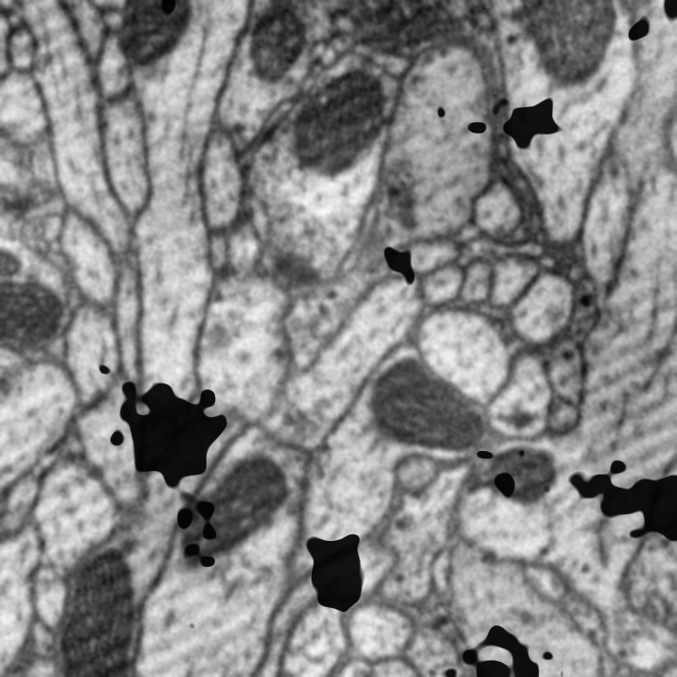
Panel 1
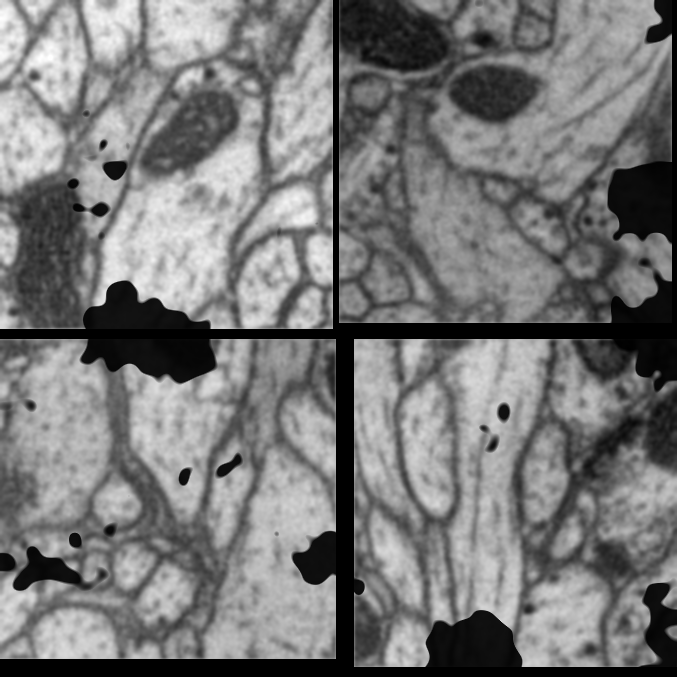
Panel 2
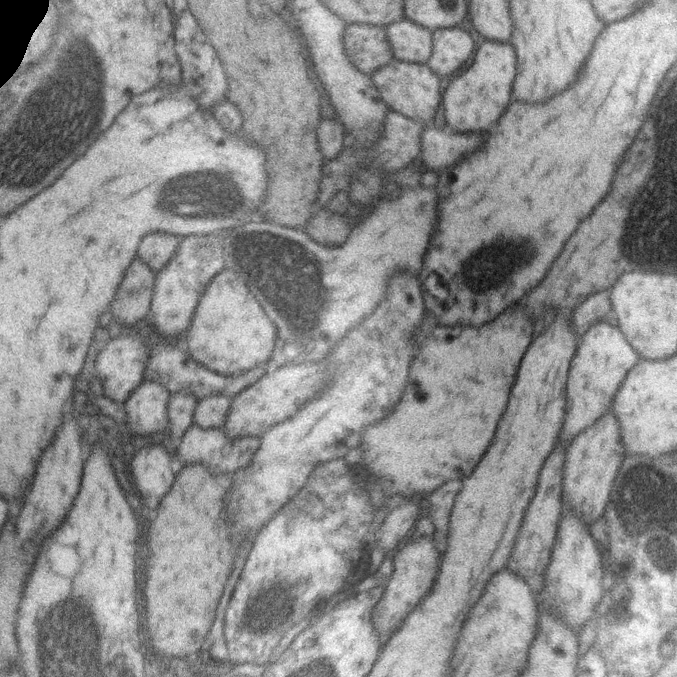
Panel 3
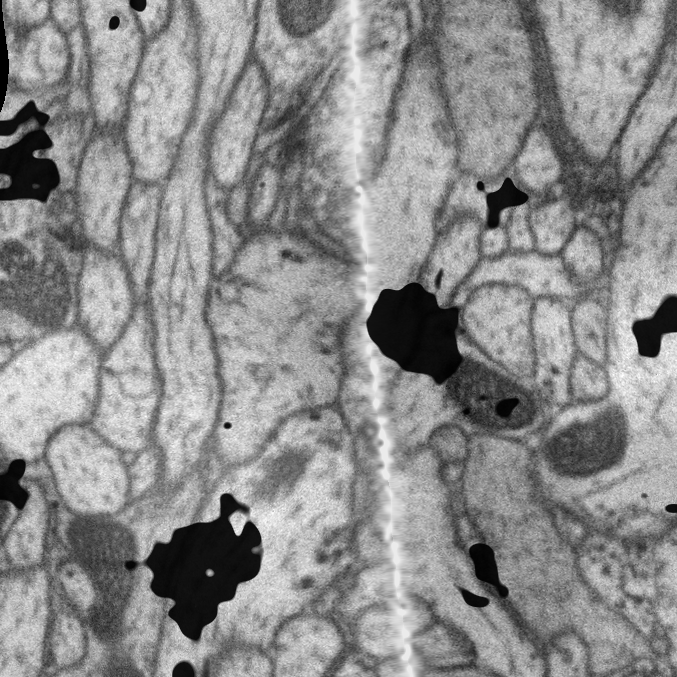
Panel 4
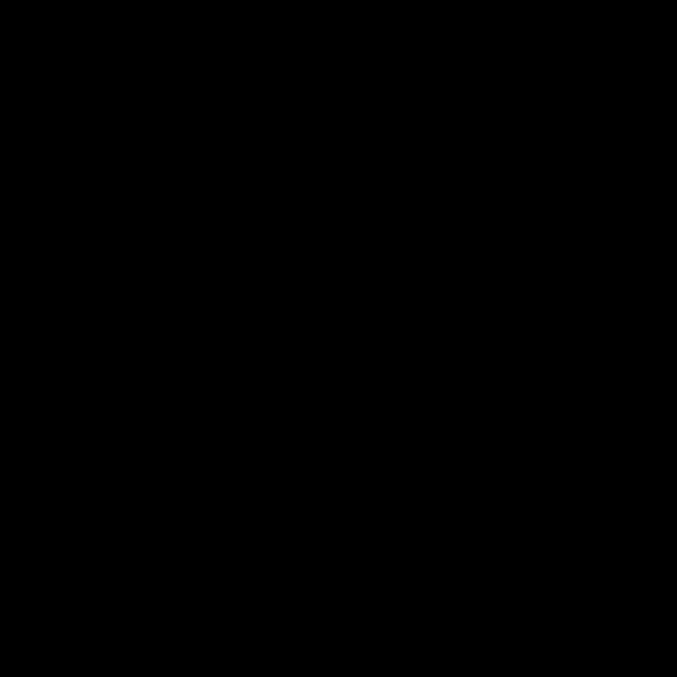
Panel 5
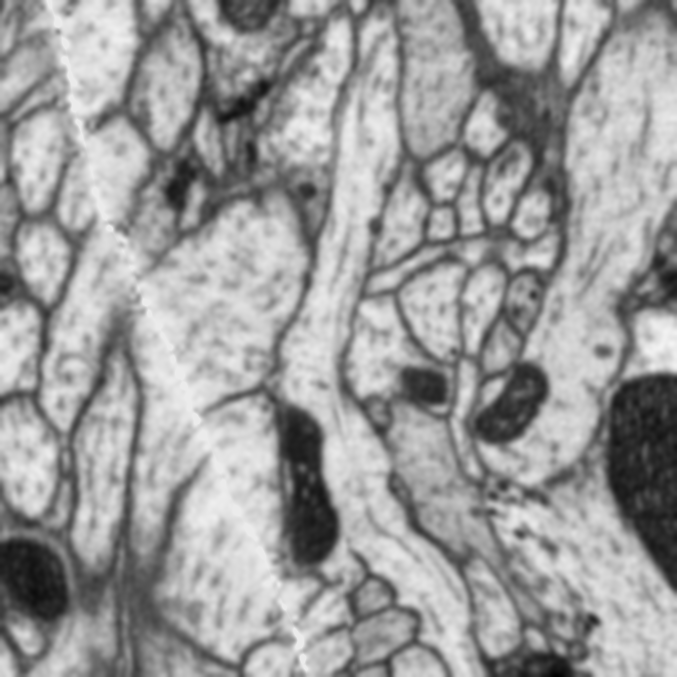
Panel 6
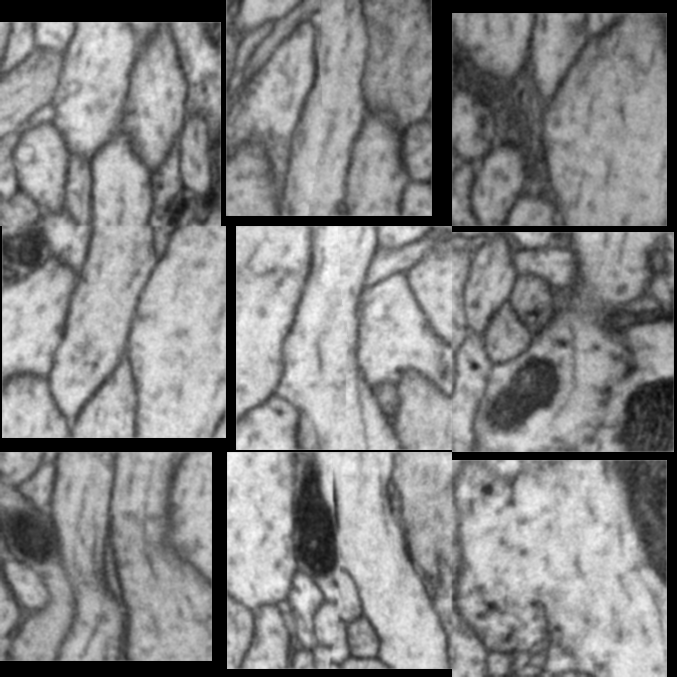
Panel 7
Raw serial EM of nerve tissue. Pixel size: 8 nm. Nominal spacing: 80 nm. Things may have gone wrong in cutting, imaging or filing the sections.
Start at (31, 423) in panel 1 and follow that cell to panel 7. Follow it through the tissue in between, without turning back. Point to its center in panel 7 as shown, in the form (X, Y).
(20, 329)

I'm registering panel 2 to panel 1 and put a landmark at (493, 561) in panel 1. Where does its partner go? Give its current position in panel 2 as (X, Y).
(452, 183)

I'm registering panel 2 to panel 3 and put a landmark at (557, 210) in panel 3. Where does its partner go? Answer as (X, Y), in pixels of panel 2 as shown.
(147, 204)

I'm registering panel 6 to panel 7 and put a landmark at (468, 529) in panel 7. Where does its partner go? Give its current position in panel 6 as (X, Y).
(490, 505)

